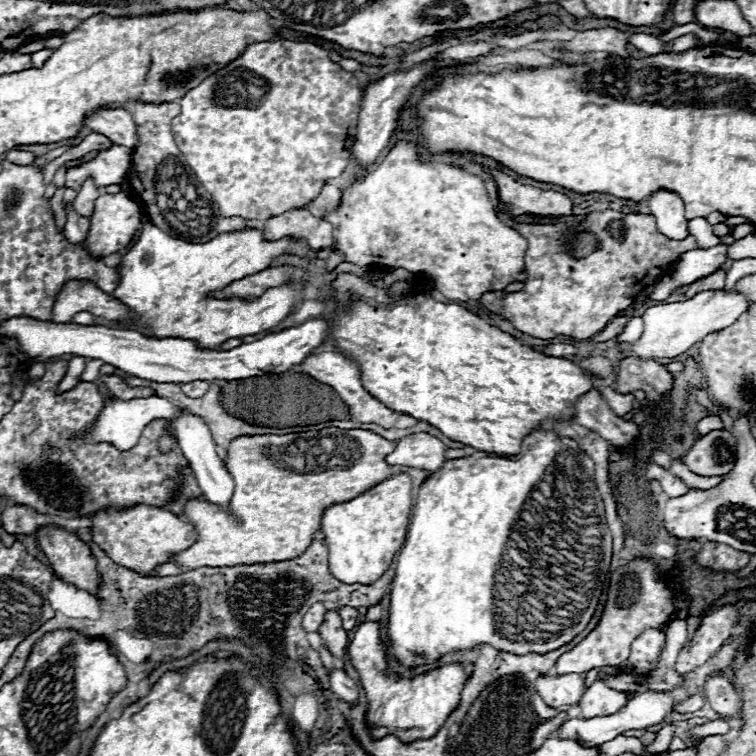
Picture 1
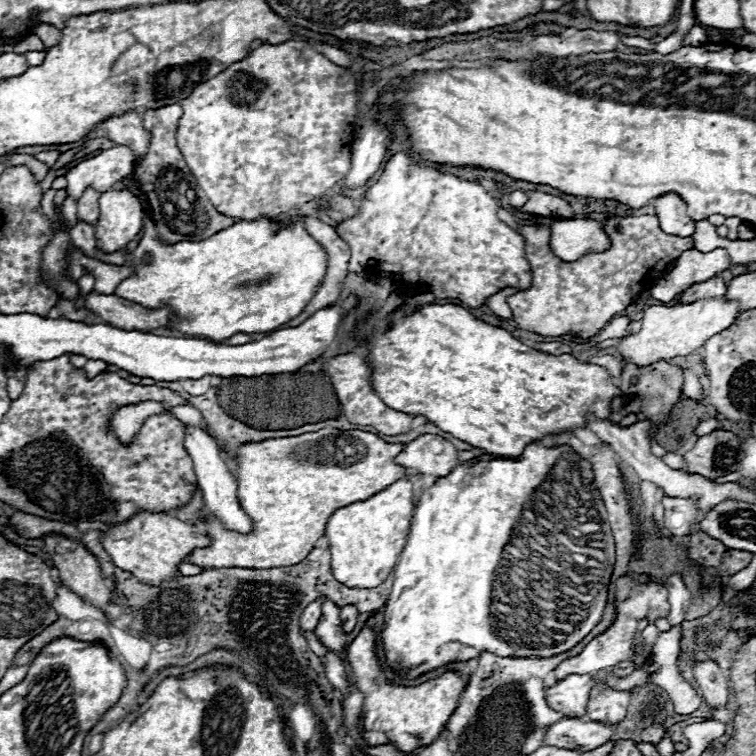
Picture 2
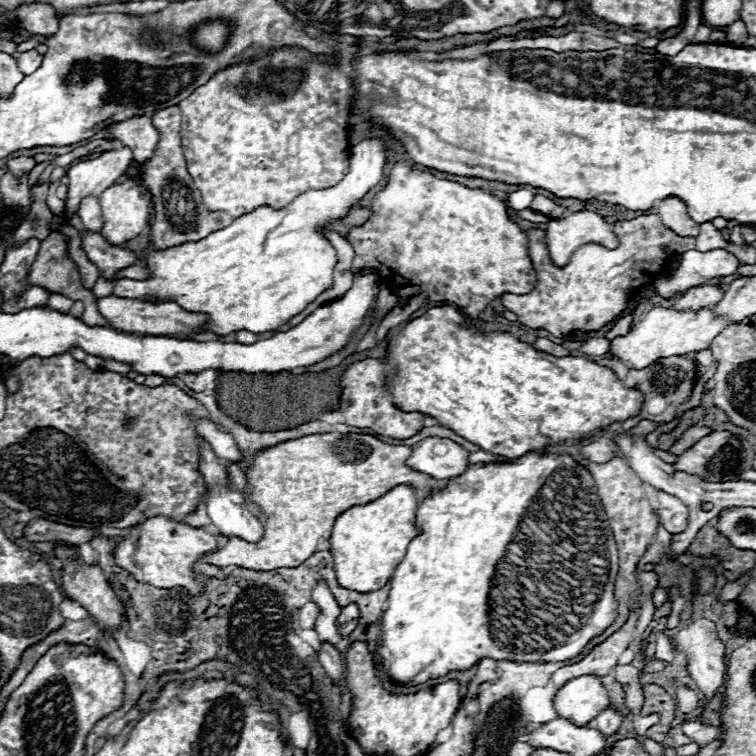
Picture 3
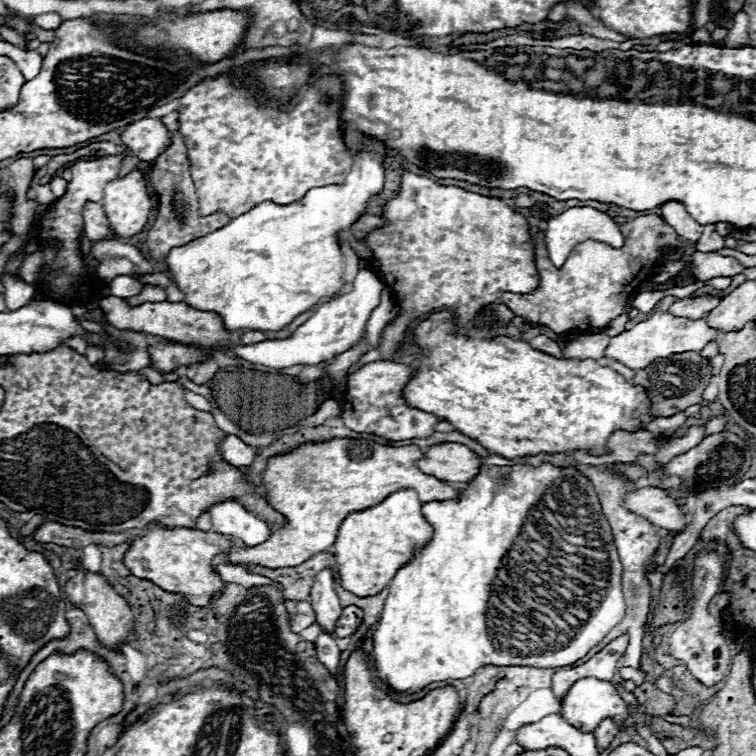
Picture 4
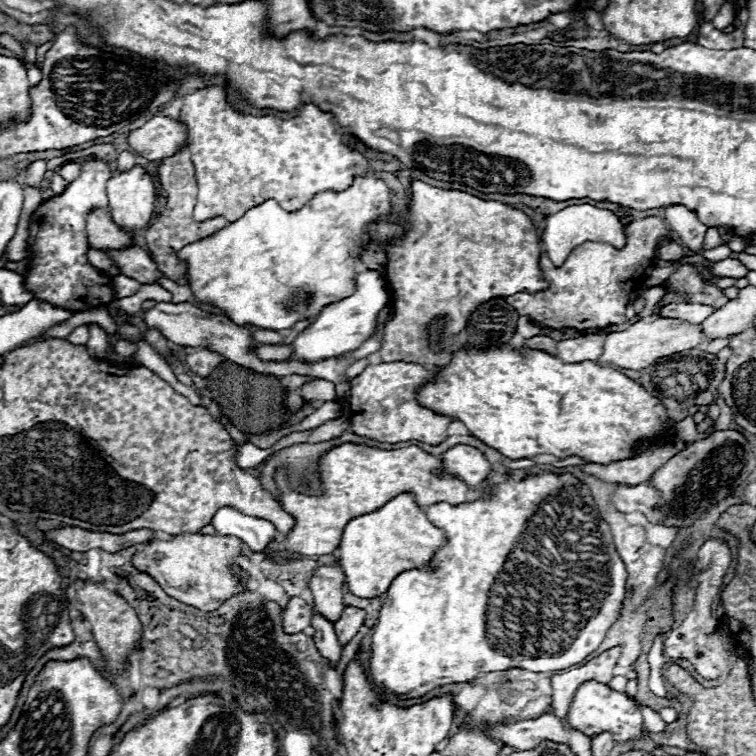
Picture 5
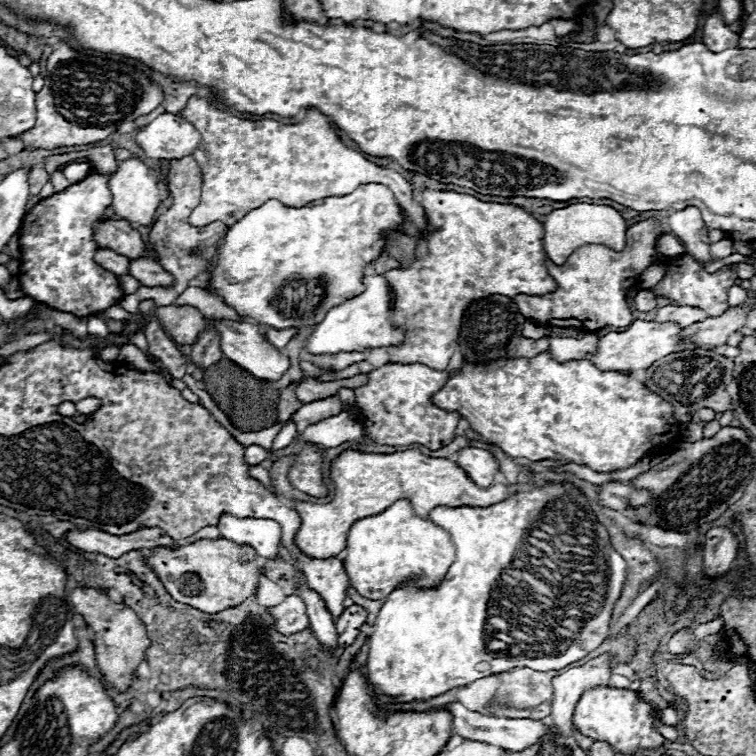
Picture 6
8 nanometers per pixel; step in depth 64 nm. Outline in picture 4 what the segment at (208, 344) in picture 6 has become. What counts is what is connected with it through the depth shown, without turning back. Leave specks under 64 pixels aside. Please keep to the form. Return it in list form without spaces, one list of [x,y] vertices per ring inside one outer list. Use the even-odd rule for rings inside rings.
[[[208,358],[206,362],[198,362],[198,364],[188,366],[186,378],[192,380],[192,382],[196,382],[196,384],[206,384],[206,382],[214,376],[216,370],[218,370],[216,360],[214,360],[214,358]]]

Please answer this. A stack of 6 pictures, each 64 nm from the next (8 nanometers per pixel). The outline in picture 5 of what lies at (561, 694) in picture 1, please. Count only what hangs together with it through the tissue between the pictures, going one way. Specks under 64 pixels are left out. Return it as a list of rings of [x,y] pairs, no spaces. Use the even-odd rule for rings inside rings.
[[[586,682],[578,688],[570,712],[568,712],[568,724],[572,728],[578,728],[586,736],[594,736],[598,732],[610,732],[614,742],[628,742],[628,740],[642,740],[646,738],[644,730],[644,718],[642,708],[638,708],[636,700],[624,692],[612,690],[606,684],[600,682]]]

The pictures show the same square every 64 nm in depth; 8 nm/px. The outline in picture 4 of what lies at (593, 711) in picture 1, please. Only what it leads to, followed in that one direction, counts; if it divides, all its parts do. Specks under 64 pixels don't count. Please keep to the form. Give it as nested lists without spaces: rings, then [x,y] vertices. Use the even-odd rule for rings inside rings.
[[[604,720],[604,722],[594,730],[594,738],[598,740],[598,750],[600,750],[600,752],[604,752],[604,750],[610,746],[610,742],[612,742],[614,736],[616,736],[616,732],[618,732],[618,726],[616,726],[612,720]]]

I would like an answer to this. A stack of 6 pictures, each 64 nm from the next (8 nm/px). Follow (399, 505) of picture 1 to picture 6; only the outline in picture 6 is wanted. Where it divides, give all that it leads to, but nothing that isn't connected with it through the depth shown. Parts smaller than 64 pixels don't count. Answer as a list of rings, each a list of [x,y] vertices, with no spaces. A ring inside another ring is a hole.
[[[398,500],[382,514],[362,518],[348,532],[344,568],[350,586],[364,598],[386,600],[406,578],[416,576],[422,586],[438,586],[454,562],[454,544],[442,528],[414,514],[408,500]]]

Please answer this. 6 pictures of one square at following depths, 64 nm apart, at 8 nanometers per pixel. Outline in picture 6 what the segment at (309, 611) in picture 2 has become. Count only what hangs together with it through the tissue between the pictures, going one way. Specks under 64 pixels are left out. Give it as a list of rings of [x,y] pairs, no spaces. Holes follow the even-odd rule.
[[[294,594],[286,596],[282,604],[270,608],[270,614],[274,618],[278,632],[282,632],[284,636],[290,636],[308,628],[308,614],[300,596],[294,596]]]

